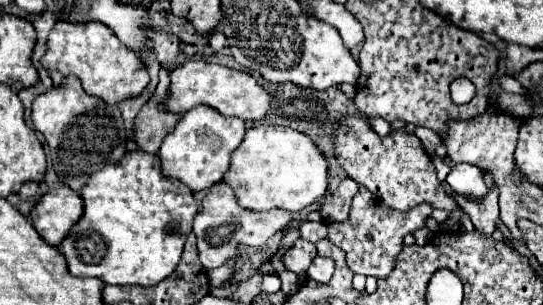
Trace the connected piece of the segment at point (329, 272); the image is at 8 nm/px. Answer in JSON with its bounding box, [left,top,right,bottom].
[307,255,335,283]

